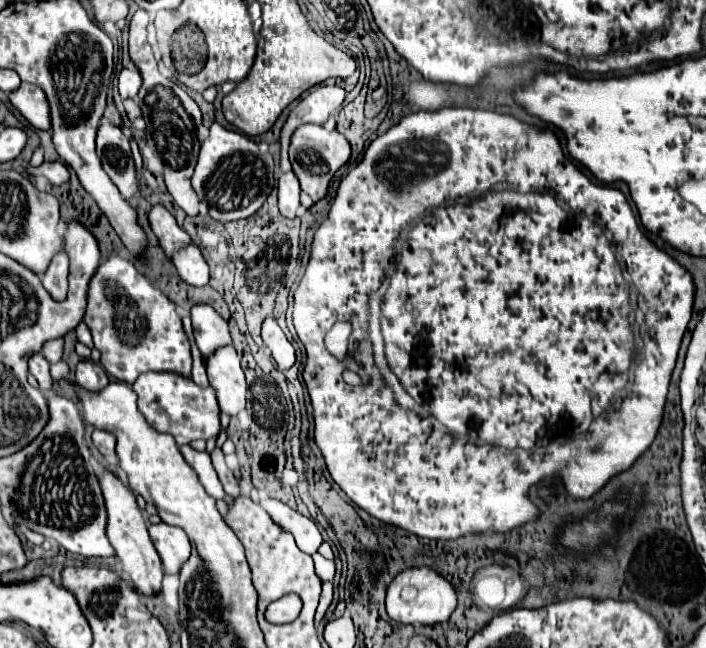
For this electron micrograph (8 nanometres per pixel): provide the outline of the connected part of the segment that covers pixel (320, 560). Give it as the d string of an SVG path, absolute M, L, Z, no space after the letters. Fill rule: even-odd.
M314 554L314 566L316 566L316 574L320 576L320 580L332 580L334 578L334 560L324 558L322 554Z

